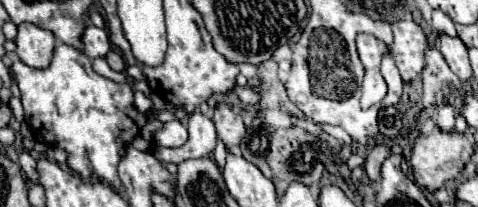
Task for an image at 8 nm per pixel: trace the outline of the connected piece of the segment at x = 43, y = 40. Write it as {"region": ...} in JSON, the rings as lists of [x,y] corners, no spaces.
{"region":[[[20,24],[16,38],[16,54],[30,68],[46,68],[52,62],[54,34],[34,24]]]}

